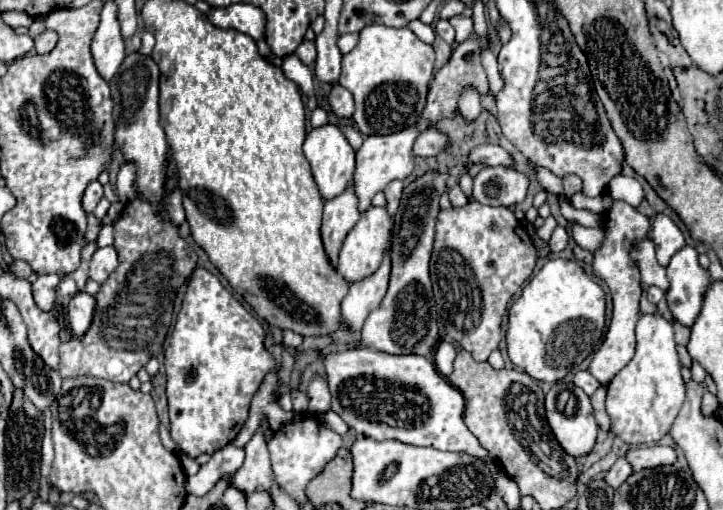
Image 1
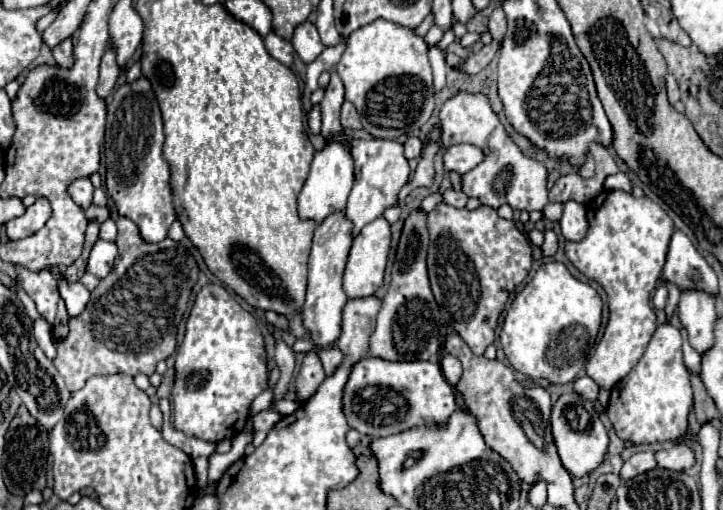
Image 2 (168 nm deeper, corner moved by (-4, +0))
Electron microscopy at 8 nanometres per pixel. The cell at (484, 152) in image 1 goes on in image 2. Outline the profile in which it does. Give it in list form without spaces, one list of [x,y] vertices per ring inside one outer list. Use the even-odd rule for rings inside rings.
[[[458,144],[444,152],[444,170],[466,174],[474,166],[478,166],[484,160],[484,154],[480,148],[470,144]]]

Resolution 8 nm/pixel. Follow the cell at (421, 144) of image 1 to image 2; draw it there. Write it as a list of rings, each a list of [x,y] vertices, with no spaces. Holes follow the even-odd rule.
[[[408,138],[406,142],[404,142],[404,156],[410,160],[410,158],[418,158],[420,154],[422,154],[422,140],[418,140],[418,138]]]

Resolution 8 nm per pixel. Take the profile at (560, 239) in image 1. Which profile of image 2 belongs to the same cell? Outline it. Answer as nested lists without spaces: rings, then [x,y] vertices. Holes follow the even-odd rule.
[[[552,230],[544,232],[544,244],[542,244],[542,254],[544,256],[554,256],[558,250],[558,238]]]

